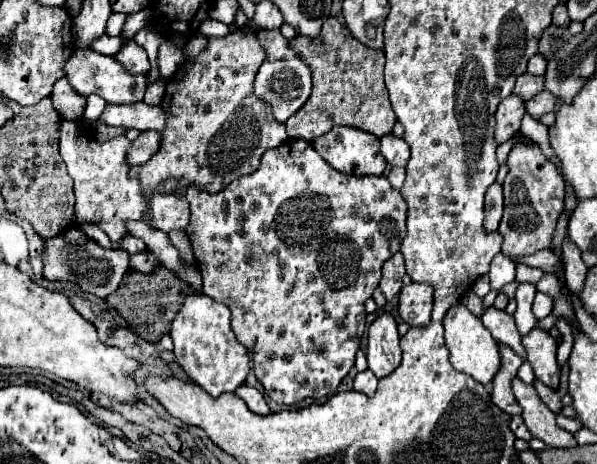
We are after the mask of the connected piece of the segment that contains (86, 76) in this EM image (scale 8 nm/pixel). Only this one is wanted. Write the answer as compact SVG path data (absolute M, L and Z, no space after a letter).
M76 49L72 57L66 63L66 77L70 79L70 85L80 93L80 95L100 95L108 103L134 103L142 101L146 93L146 77L144 75L130 75L114 57L100 55L92 49Z

